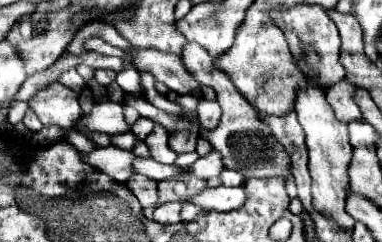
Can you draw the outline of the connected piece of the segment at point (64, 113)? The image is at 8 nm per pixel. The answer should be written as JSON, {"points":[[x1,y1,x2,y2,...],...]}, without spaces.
{"points":[[59,83,41,89,31,101,29,107,37,113,39,121,49,127,57,125,61,129,71,129,81,119,83,111,79,107,79,93,71,91]]}

